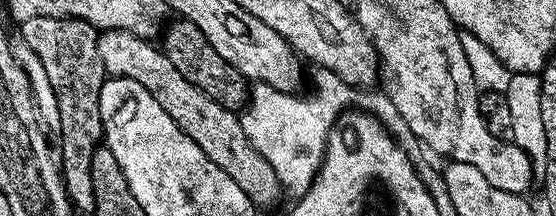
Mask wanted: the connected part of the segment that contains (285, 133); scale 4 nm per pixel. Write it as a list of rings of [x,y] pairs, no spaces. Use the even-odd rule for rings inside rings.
[[[321,67],[314,73],[316,91],[312,95],[303,96],[303,93],[278,91],[259,85],[250,92],[249,102],[241,115],[245,136],[265,161],[269,161],[282,181],[314,179],[323,163],[327,134],[336,119],[352,105],[367,105],[363,103],[371,99],[370,90],[351,86],[329,69]]]

